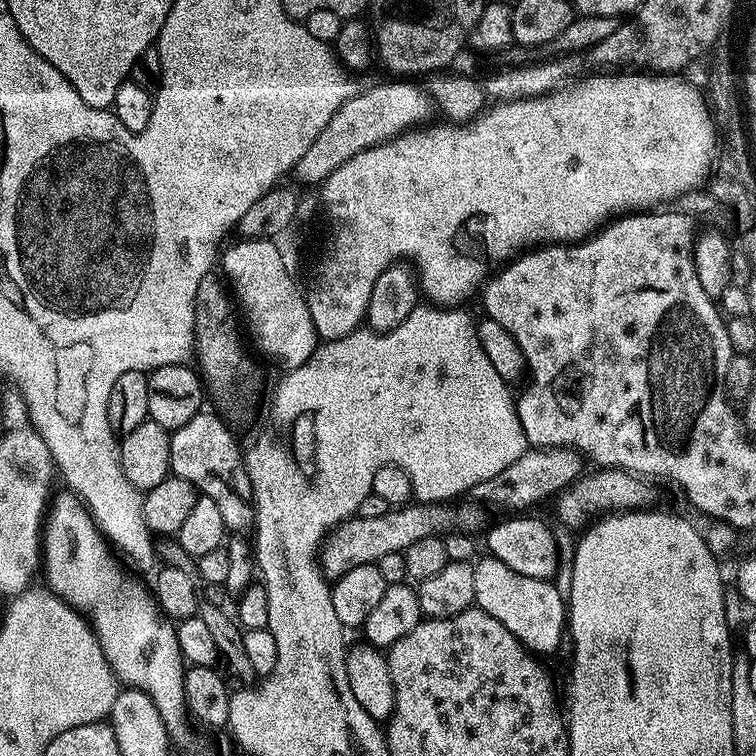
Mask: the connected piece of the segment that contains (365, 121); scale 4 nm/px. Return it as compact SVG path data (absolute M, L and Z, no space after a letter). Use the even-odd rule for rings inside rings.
M389 80L386 84L378 84L366 91L359 91L347 100L330 122L326 122L326 130L314 138L310 150L302 154L296 164L294 176L308 183L319 185L338 166L350 162L354 154L364 152L388 140L394 140L405 132L411 132L423 125L428 115L434 112L434 100L427 89L422 90L412 80Z

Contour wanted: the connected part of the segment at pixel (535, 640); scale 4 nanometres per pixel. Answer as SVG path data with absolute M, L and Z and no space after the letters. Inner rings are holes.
M485 555L485 560L477 559L474 564L475 607L481 608L490 618L498 618L510 634L517 636L529 653L552 652L566 636L566 600L555 588L555 583L538 578L526 578L510 570L495 556Z

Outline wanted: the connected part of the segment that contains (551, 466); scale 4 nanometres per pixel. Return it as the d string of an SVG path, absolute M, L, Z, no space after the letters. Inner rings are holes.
M532 448L523 452L518 462L512 462L502 470L502 474L494 474L494 478L486 478L486 482L478 482L466 494L466 500L472 504L481 504L484 508L497 508L502 514L524 514L535 504L543 502L547 496L563 493L565 489L576 483L582 475L581 457L575 451L565 448Z

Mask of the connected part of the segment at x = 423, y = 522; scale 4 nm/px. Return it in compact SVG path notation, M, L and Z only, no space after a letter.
M412 502L382 514L382 518L355 518L345 521L337 529L336 538L327 543L322 554L322 564L329 577L335 578L354 570L354 566L375 564L385 554L403 552L418 538L435 536L444 524L444 512L436 502Z

